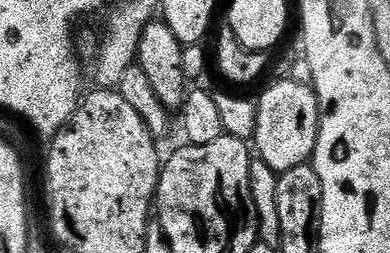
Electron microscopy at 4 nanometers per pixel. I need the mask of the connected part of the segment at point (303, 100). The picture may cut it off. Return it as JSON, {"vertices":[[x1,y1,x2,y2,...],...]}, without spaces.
{"vertices":[[293,78,278,80,263,90,262,97,257,97,256,103,258,105,258,129,252,144,256,149,257,159,268,162,268,166,272,166,272,170,279,174,292,170,292,166,307,163,316,150,318,131,320,130,318,96,314,93,313,87,309,83,302,83]]}

